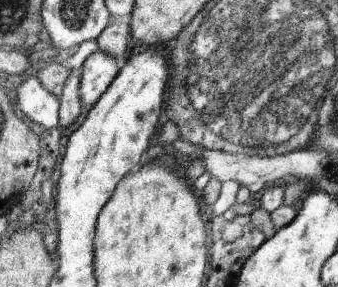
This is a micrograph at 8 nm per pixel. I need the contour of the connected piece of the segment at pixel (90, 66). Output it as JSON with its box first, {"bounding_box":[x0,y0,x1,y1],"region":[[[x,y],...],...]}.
{"bounding_box":[80,50,121,106],"region":[[[97,50],[86,58],[80,76],[80,97],[82,104],[93,106],[114,81],[121,67],[115,57]]]}

